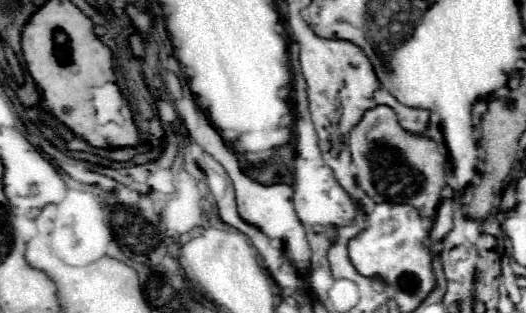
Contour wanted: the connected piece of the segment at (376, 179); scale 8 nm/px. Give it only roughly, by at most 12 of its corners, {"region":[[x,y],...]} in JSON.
{"region":[[389,106],[351,130],[357,184],[435,216],[445,156]]}

